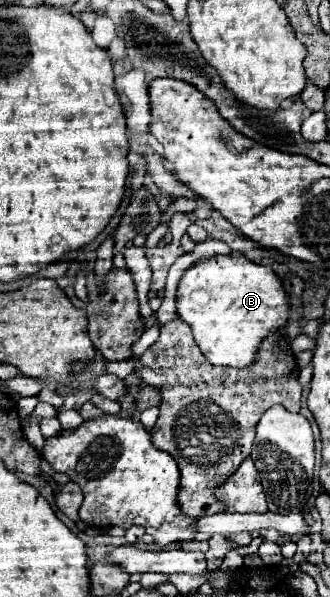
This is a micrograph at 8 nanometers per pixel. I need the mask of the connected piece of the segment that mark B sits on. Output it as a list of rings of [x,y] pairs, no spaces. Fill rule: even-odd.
[[[234,254],[210,256],[206,260],[196,262],[194,266],[190,266],[178,284],[176,310],[178,310],[178,316],[190,324],[196,344],[200,346],[202,354],[212,364],[236,366],[236,368],[248,366],[254,360],[258,342],[266,334],[284,326],[290,316],[288,296],[282,286],[282,280],[270,268],[250,262],[246,256],[234,256]]]

